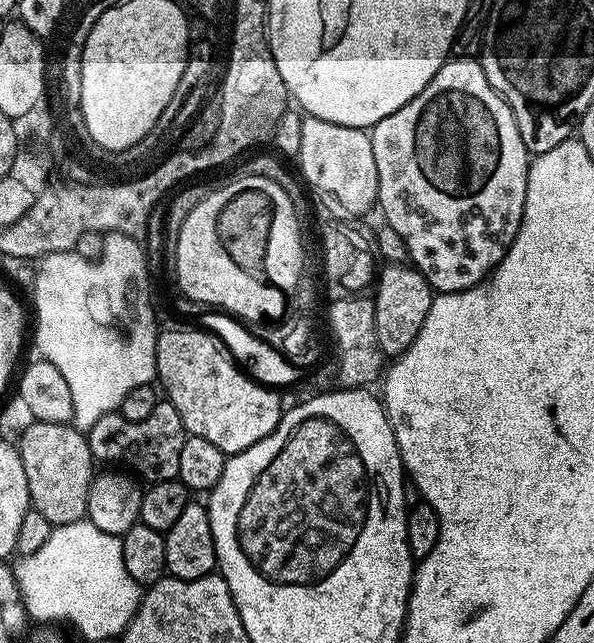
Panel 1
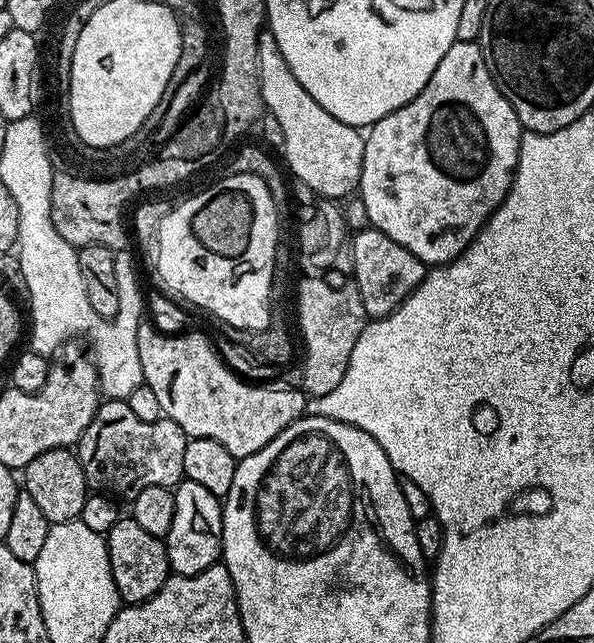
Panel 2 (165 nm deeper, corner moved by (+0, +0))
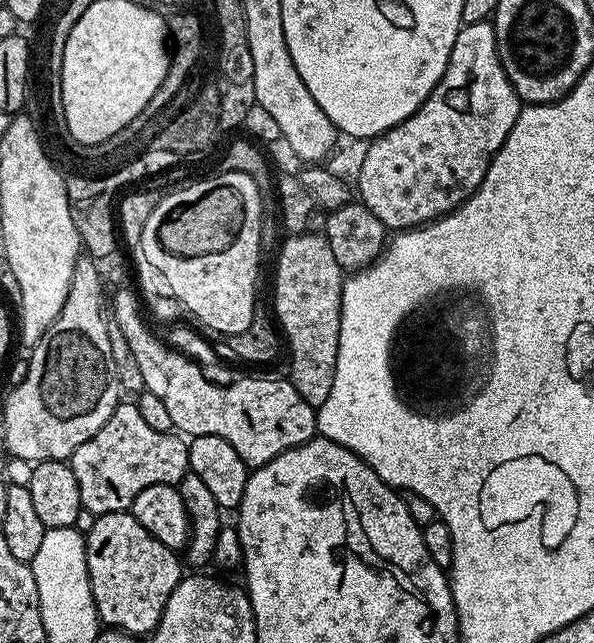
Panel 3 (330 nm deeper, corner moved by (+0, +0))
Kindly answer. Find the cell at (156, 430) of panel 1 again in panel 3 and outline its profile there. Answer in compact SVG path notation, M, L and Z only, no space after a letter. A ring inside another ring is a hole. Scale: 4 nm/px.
M132 402L117 404L102 430L72 452L70 463L74 478L78 478L83 511L92 512L93 517L129 511L134 498L138 498L146 486L176 486L190 472L185 437L175 431L153 430Z

